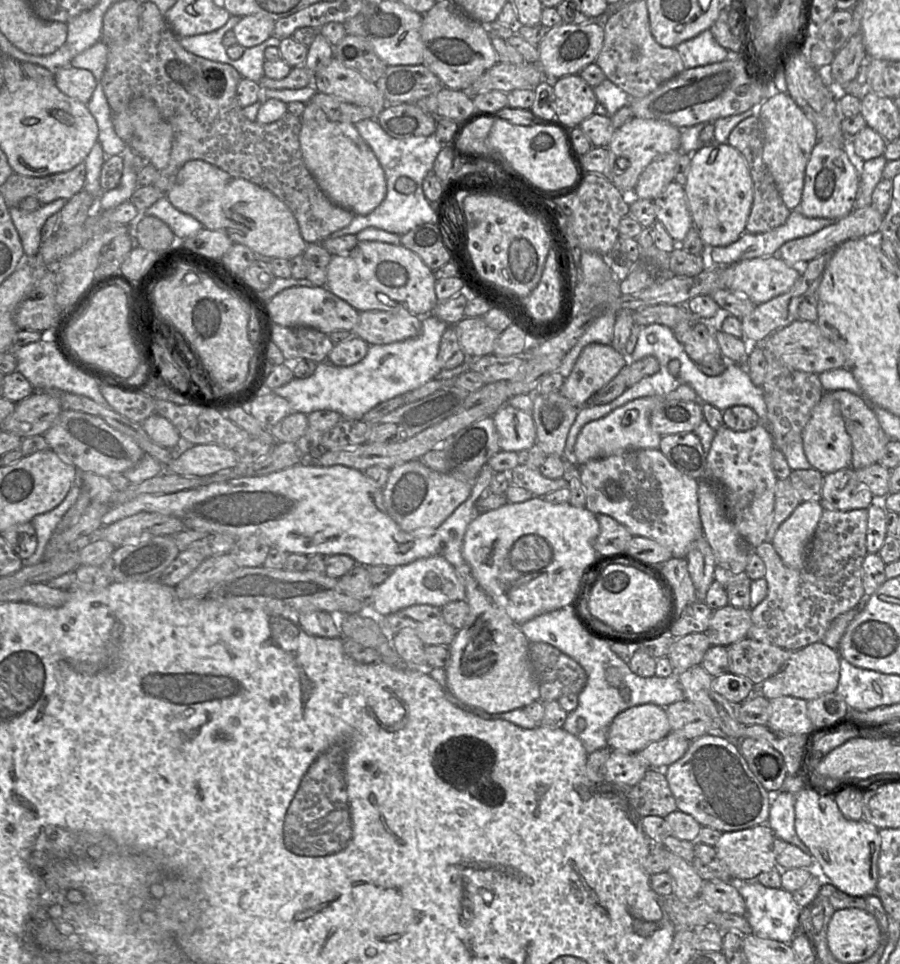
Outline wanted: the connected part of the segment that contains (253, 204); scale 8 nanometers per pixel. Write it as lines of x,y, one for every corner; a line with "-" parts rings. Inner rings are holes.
189,160
179,170
166,197
179,211
197,219
204,228
226,234
233,243
243,244
265,259
291,259
302,255
307,243
301,236
298,222
289,207
270,190
246,179
234,177
204,160

